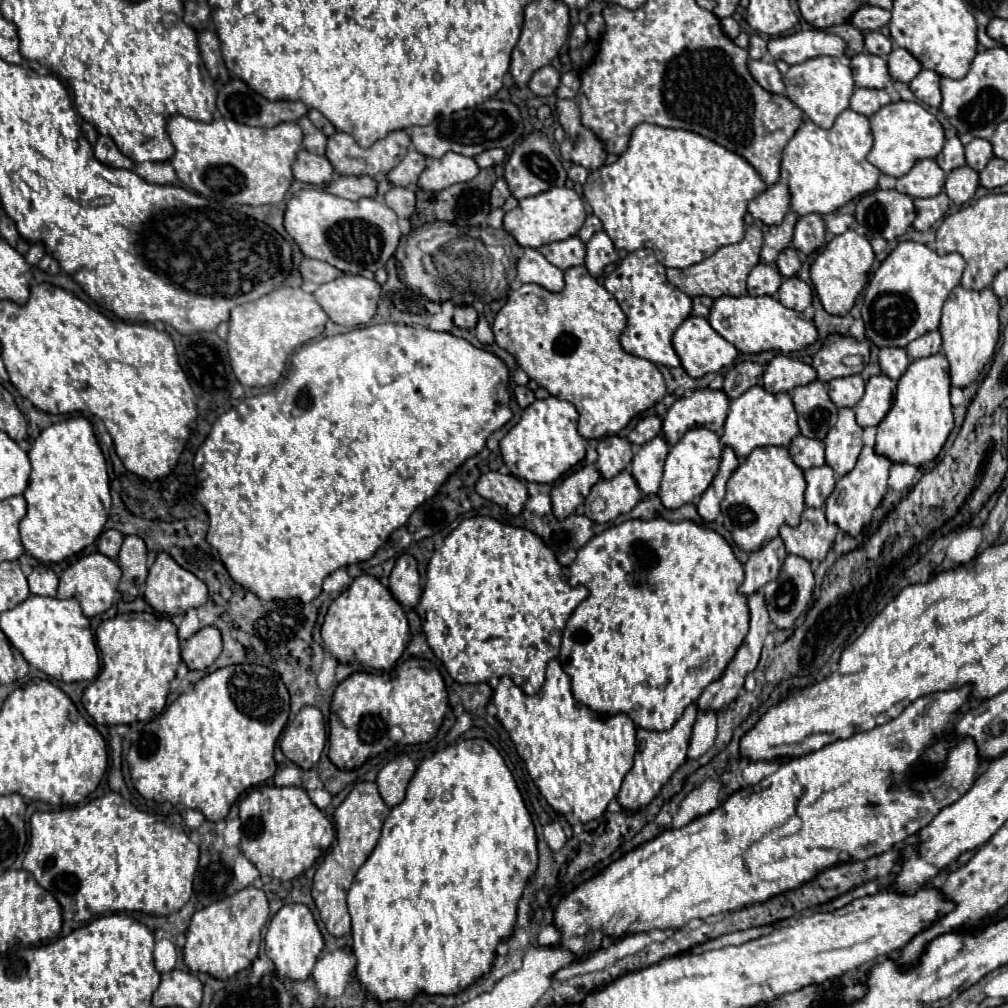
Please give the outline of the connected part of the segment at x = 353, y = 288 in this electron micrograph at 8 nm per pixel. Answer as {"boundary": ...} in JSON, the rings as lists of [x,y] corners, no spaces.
{"boundary":[[[343,275],[333,283],[323,283],[313,295],[333,323],[353,329],[375,317],[381,285],[361,275]]]}

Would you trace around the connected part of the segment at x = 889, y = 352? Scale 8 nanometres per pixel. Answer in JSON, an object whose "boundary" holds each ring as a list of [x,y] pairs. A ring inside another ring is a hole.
{"boundary":[[[883,347],[879,351],[879,367],[881,367],[881,371],[889,379],[897,381],[905,373],[907,365],[909,365],[909,357],[907,357],[907,351],[905,349],[899,349],[899,347]]]}

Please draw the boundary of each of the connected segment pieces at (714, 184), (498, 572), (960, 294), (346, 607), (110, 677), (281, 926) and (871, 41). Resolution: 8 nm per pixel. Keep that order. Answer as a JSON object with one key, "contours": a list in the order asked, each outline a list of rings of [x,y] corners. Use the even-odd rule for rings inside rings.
{"contours":[[[[641,123],[639,127],[635,127],[627,151],[615,163],[591,171],[583,187],[585,201],[603,221],[603,229],[613,239],[617,249],[653,249],[657,259],[665,267],[675,269],[695,265],[711,257],[719,247],[739,243],[745,235],[743,219],[749,201],[753,201],[767,189],[755,167],[741,155],[693,131],[667,129],[651,123]]],[[[473,517],[473,519],[465,519],[461,521],[461,525],[449,535],[445,537],[445,543],[441,549],[437,549],[427,565],[427,581],[425,581],[425,589],[421,595],[419,605],[415,607],[419,619],[421,619],[421,627],[423,633],[427,637],[429,647],[433,649],[435,657],[443,661],[447,673],[453,677],[453,681],[457,683],[485,683],[491,677],[511,677],[511,681],[521,687],[521,691],[525,695],[535,695],[541,689],[541,683],[545,681],[545,667],[551,659],[557,659],[559,655],[559,645],[561,645],[561,633],[563,627],[567,623],[567,619],[571,617],[571,613],[575,611],[575,607],[589,595],[589,591],[585,587],[571,587],[567,581],[561,579],[561,565],[557,563],[553,551],[549,551],[549,547],[545,547],[545,543],[541,543],[541,539],[529,531],[529,529],[521,529],[521,527],[511,527],[511,525],[503,525],[491,517]]],[[[961,285],[955,287],[945,301],[939,333],[943,337],[943,355],[949,361],[951,385],[959,389],[969,387],[995,353],[999,339],[999,299],[991,289],[967,291]]],[[[357,577],[331,605],[321,627],[323,647],[339,663],[361,663],[373,669],[391,669],[403,655],[411,633],[403,607],[375,577]]],[[[125,613],[109,621],[103,621],[95,632],[97,647],[103,657],[103,669],[99,677],[85,689],[83,707],[99,725],[129,725],[133,721],[149,721],[165,709],[169,683],[175,677],[177,665],[181,661],[181,649],[177,639],[177,627],[161,615],[155,613]]],[[[305,905],[281,907],[279,913],[271,919],[267,935],[265,935],[265,953],[273,961],[277,973],[293,981],[303,981],[311,975],[313,965],[321,951],[323,951],[323,937],[311,911]]],[[[867,31],[865,33],[865,49],[873,55],[879,55],[879,57],[887,57],[891,53],[891,39],[885,37],[883,33],[879,31]]]]}

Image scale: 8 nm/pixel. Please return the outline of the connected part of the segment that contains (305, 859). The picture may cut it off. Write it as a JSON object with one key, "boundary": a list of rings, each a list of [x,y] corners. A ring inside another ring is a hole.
{"boundary":[[[255,787],[241,801],[239,809],[243,823],[241,853],[259,869],[261,875],[279,881],[291,881],[305,873],[335,839],[331,821],[313,805],[303,787]]]}

